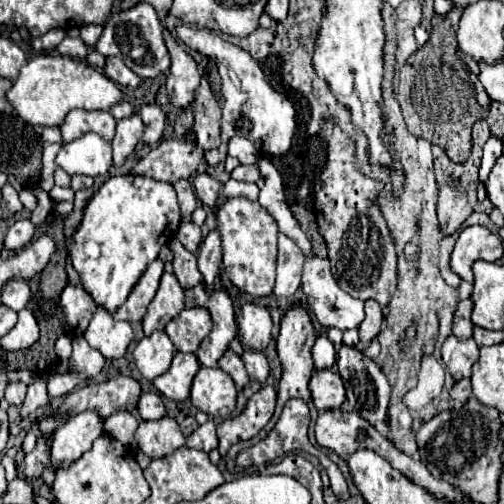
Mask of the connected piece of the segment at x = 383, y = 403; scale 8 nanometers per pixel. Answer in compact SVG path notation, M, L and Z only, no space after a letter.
M341 343L339 351L337 351L337 369L343 377L345 383L345 391L347 397L351 401L353 407L359 409L359 415L363 419L367 419L371 425L375 423L387 423L387 403L389 403L389 383L387 377L381 373L381 369L377 367L375 361L371 361L369 357L365 357L357 347L353 345L345 345Z

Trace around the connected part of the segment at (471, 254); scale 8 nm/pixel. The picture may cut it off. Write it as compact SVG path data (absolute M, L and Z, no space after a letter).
M471 225L457 237L451 253L451 269L465 281L473 283L471 265L477 259L499 261L503 257L503 241L483 225Z

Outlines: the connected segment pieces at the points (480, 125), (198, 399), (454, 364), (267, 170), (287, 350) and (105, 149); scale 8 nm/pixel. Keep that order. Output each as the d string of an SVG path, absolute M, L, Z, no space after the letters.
M481 119L473 125L473 151L471 157L465 163L453 163L445 151L441 147L433 147L433 157L435 157L435 177L437 177L437 185L439 185L439 203L437 203L437 215L439 215L439 225L443 229L443 235L451 235L455 233L461 223L473 213L473 207L477 205L477 187L479 187L479 179L477 179L477 171L481 165L483 155L483 145L485 141L491 137L489 133L489 125Z
M201 367L191 385L191 403L209 417L227 419L235 409L237 387L233 379L219 367Z
M449 335L441 347L441 355L453 379L459 381L471 375L471 367L479 359L479 347L473 339L459 341L455 335Z
M261 157L257 161L257 167L259 167L259 173L261 177L265 179L265 185L259 193L259 203L263 209L267 209L267 213L275 219L277 227L281 233L285 233L289 239L293 239L299 249L309 255L311 253L311 243L307 239L307 235L303 233L303 229L299 227L297 219L293 217L289 205L287 205L287 199L285 199L285 193L283 193L283 183L281 183L281 175L279 171L275 169L275 165Z
M299 301L293 303L293 307L289 307L289 309L285 311L285 315L283 315L283 319L281 319L281 329L279 329L279 335L277 335L277 353L279 353L279 359L281 359L281 363L283 363L283 377L281 377L279 387L277 387L277 401L274 414L257 436L248 441L241 441L229 449L226 456L226 467L228 471L232 472L237 469L235 457L239 451L264 439L269 431L273 429L283 410L283 405L287 403L287 399L291 399L291 397L303 397L303 399L309 403L309 407L311 407L311 417L317 415L317 413L315 413L315 405L311 405L311 391L309 391L309 379L311 379L311 373L313 373L311 347L313 347L315 339L317 339L317 331L315 331L315 327L313 327L313 321L311 321L307 309L305 309Z
M87 133L81 139L65 143L59 149L55 163L69 175L105 175L113 165L111 143L95 133Z

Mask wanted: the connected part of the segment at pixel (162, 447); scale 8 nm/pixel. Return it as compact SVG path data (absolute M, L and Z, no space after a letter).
M161 417L157 421L141 421L135 433L135 441L139 443L139 449L153 459L167 457L185 445L185 437L177 421L171 417Z

